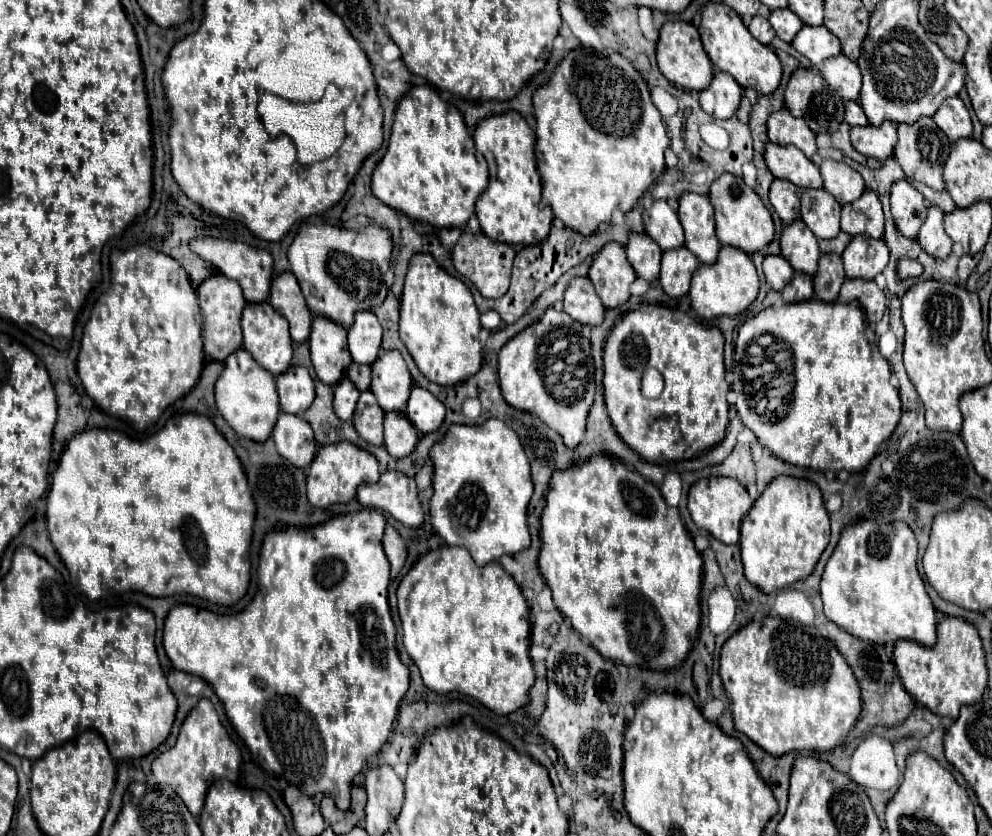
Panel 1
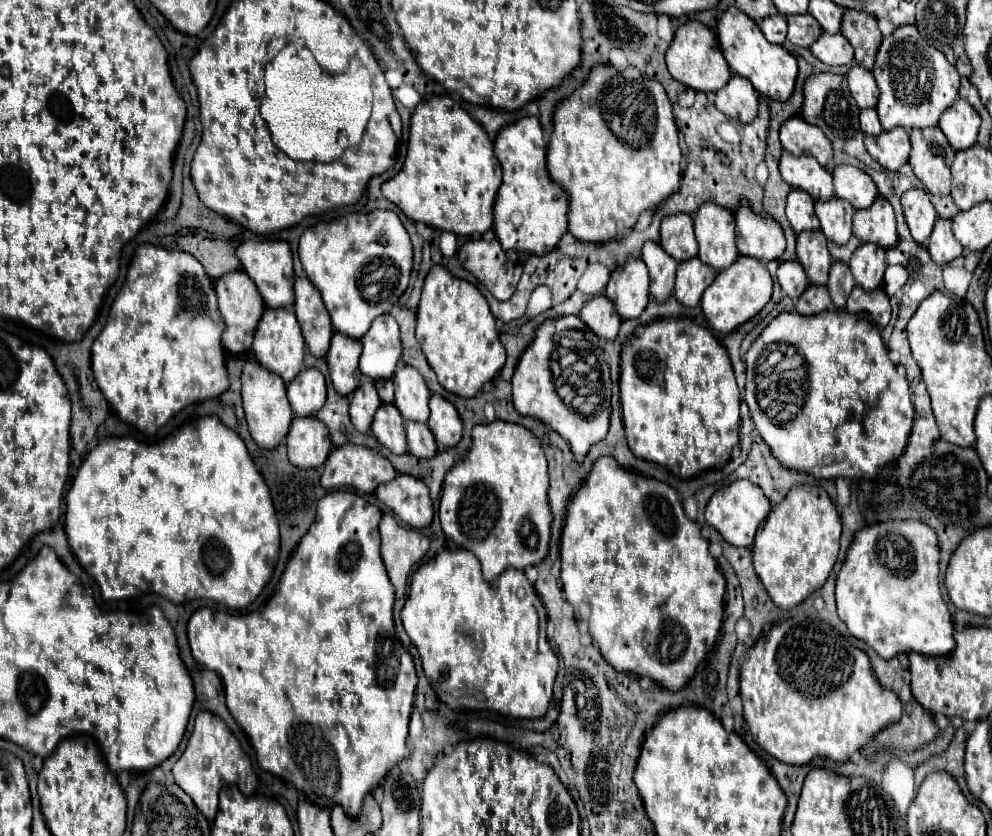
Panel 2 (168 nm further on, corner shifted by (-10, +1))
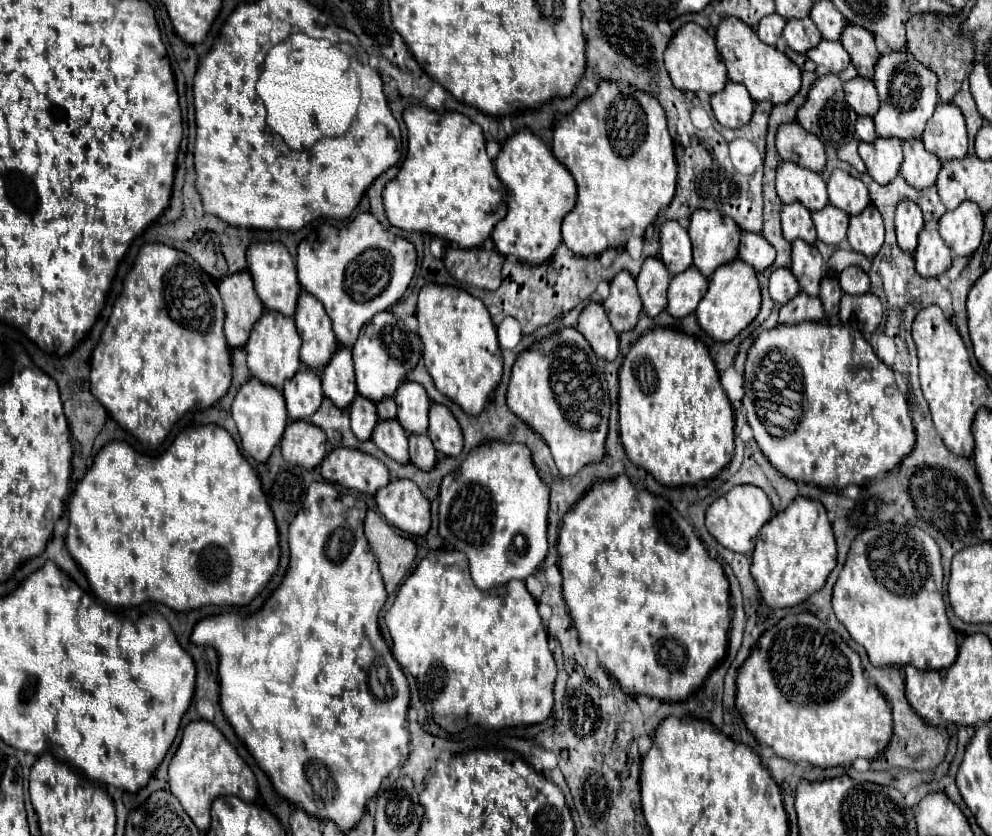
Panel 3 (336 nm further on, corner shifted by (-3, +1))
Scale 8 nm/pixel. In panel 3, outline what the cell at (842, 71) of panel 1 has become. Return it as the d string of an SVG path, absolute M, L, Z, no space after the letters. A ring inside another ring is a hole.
M854 77L854 79L846 81L844 83L844 93L846 93L846 101L850 103L850 107L858 115L870 115L872 117L880 109L876 87L868 79Z

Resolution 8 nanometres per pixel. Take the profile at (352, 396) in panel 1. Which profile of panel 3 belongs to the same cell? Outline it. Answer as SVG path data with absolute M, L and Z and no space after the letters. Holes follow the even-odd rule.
M356 395L354 403L350 405L350 421L352 421L352 431L360 441L368 441L372 437L374 427L378 425L378 413L376 405L368 403L362 395Z

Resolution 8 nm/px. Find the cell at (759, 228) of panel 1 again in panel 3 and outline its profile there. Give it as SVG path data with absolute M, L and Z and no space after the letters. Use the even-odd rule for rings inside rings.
M742 231L740 253L738 253L740 261L748 263L756 273L762 273L774 263L774 257L776 257L774 247L760 233Z

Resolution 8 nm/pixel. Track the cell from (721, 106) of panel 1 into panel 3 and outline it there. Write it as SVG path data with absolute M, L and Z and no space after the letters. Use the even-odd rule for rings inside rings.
M732 81L726 83L724 91L712 95L710 105L718 123L728 129L738 129L746 125L754 111L754 101L748 95L746 87Z

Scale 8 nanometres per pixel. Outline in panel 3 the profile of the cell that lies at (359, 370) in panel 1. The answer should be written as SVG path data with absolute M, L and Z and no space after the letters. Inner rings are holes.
M384 399L376 407L378 407L380 419L396 419L396 401L394 399Z

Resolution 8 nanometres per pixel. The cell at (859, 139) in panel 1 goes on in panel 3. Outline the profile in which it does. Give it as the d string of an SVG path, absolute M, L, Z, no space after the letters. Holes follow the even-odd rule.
M878 137L874 143L860 141L860 157L866 163L866 173L876 181L886 185L892 181L902 165L902 141Z

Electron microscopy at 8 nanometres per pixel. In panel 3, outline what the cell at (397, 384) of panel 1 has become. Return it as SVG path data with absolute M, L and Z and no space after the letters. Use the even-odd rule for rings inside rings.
M406 381L400 385L400 391L396 391L394 399L398 403L398 423L404 427L404 431L412 435L424 435L428 431L430 411L426 389L420 383Z

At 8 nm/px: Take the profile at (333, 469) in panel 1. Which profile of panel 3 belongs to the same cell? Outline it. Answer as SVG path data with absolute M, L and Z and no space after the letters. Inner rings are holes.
M332 449L320 465L322 477L328 483L338 483L360 493L374 495L390 481L388 469L372 455L356 449Z

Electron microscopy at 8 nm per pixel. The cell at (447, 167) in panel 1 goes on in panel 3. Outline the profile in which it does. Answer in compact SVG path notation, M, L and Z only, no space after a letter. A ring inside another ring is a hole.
M412 105L404 111L404 123L408 127L408 153L398 175L382 193L388 221L398 229L430 233L464 249L480 247L492 235L496 223L506 215L506 187L498 179L494 163L486 153L482 127L462 113L436 113L420 105Z

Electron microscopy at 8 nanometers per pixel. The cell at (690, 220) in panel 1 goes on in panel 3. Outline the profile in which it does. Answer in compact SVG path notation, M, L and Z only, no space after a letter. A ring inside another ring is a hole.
M694 211L688 233L694 247L694 265L704 277L710 277L720 265L732 263L738 257L742 229L720 211Z

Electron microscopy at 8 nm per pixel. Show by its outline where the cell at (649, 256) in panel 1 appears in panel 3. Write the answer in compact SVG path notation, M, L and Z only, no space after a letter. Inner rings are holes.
M648 257L642 263L640 275L636 277L636 285L638 285L638 293L642 297L644 311L650 317L656 317L658 313L662 313L666 309L666 303L668 303L666 291L670 285L670 275L658 257Z

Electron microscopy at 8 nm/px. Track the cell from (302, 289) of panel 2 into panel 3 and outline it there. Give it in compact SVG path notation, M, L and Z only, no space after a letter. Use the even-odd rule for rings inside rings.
M302 291L294 319L302 337L300 361L310 369L322 369L338 349L338 341L322 303Z

